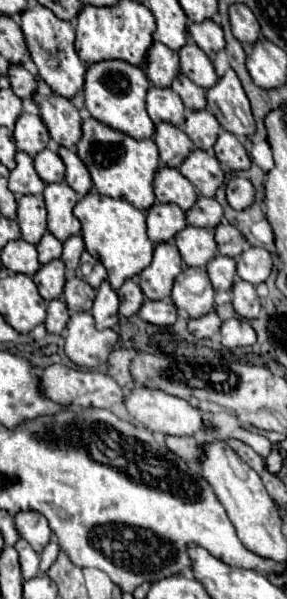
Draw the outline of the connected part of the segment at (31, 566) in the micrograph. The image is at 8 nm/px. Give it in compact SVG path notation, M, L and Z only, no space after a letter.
M18 540L16 542L16 550L20 554L20 570L22 570L22 576L26 580L34 578L38 574L38 554L30 548L30 544L26 540Z

